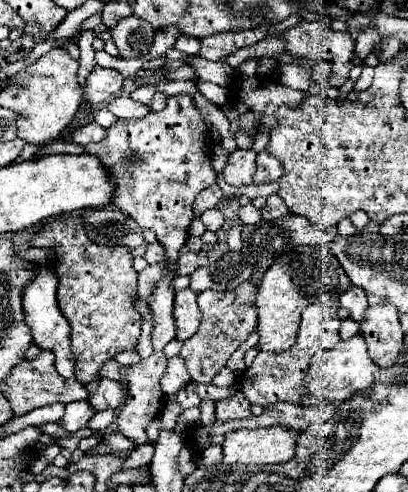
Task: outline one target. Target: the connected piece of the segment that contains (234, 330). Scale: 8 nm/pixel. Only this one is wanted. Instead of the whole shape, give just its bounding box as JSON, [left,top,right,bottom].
[179,282,257,384]

